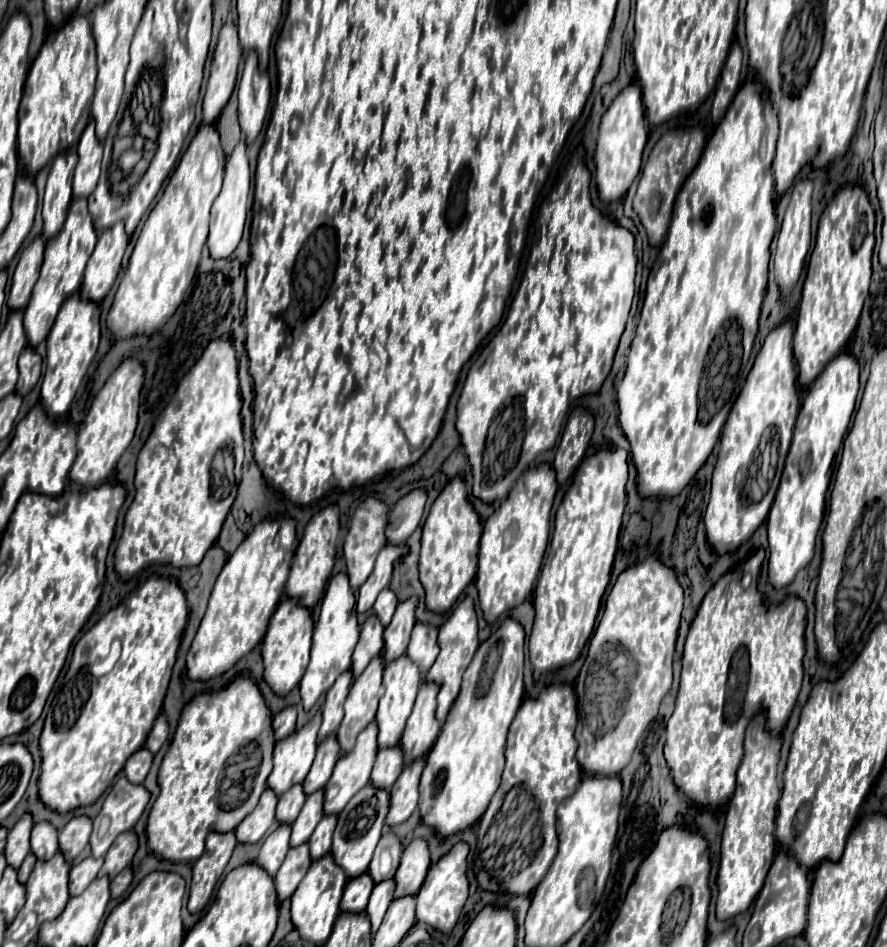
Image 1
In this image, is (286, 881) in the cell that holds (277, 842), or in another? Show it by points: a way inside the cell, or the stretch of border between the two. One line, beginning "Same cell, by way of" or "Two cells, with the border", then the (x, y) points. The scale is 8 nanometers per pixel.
Two cells, with the border (274, 879), (291, 847)

